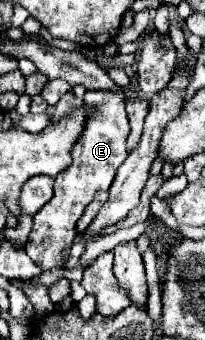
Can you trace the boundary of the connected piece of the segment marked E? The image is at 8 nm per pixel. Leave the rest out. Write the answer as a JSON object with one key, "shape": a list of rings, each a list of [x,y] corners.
{"shape":[[[85,92],[83,104],[85,108],[93,108],[93,112],[89,114],[89,120],[85,120],[85,128],[77,138],[77,144],[73,144],[73,162],[55,176],[55,194],[35,214],[33,232],[25,244],[25,252],[43,272],[63,266],[63,252],[73,246],[77,236],[77,220],[99,190],[109,190],[117,168],[127,158],[125,138],[129,134],[129,122],[123,98],[113,92]]]}

